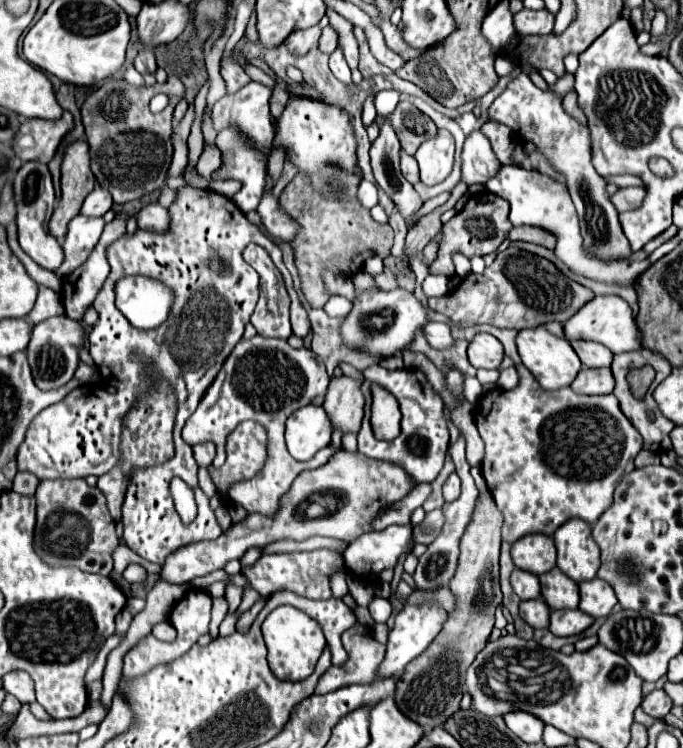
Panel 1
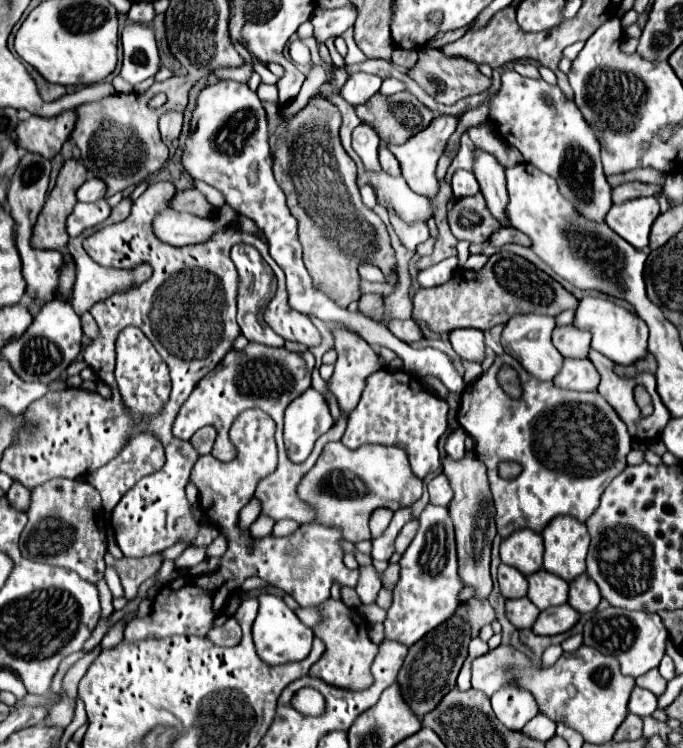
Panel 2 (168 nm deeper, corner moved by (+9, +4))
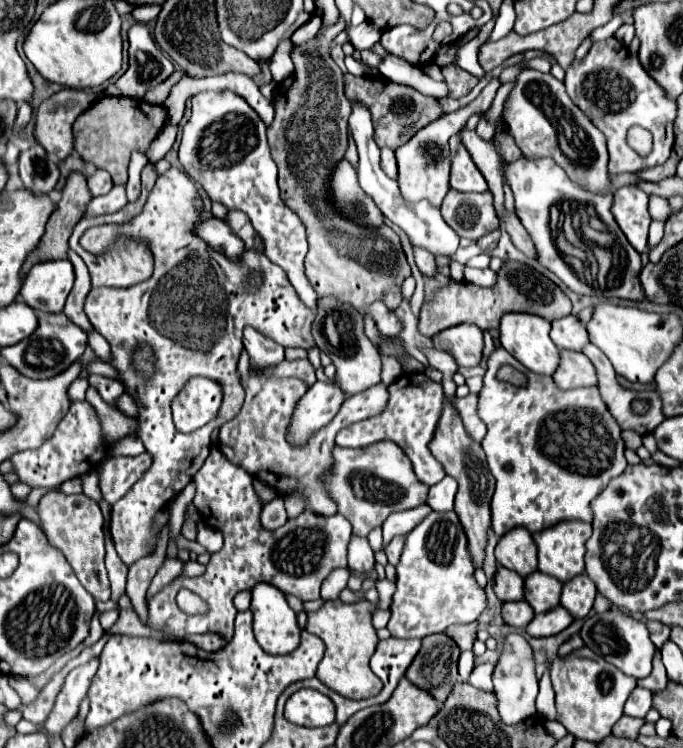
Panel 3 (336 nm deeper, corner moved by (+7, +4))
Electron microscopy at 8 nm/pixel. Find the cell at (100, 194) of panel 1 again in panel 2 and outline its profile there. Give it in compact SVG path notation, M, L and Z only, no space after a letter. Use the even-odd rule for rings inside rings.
M89 178L77 192L77 200L79 202L97 202L101 198L105 198L105 182L99 178Z

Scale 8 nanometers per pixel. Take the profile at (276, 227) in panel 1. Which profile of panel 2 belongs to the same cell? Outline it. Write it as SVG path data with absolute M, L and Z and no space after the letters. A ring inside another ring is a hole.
M221 80L205 86L191 118L191 134L185 140L181 164L193 180L201 180L217 188L227 204L247 218L251 218L265 234L271 258L287 276L289 304L307 316L317 316L325 322L341 322L349 326L351 312L337 308L323 292L313 288L313 280L301 260L301 244L297 238L297 222L285 206L285 194L273 178L273 158L269 150L269 130L265 108L257 94L241 82Z

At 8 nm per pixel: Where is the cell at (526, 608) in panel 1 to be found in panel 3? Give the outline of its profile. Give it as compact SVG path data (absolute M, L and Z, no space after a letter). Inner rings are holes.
M525 600L504 602L501 614L503 614L505 624L515 626L515 628L525 628L535 616L533 608Z

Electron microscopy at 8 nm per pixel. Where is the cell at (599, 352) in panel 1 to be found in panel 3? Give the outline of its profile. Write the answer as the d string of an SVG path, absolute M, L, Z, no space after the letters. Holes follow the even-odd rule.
M571 314L567 318L559 318L551 322L551 340L559 350L581 350L583 346L589 344L589 334L585 326Z

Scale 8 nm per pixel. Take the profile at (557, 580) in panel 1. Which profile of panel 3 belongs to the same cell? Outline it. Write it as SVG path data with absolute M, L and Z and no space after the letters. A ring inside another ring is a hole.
M533 572L525 578L525 600L533 606L535 612L547 612L559 606L561 582L543 572Z

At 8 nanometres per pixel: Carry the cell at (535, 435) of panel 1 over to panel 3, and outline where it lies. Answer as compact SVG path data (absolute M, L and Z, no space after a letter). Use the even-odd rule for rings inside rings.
M497 348L489 356L477 406L479 418L487 424L487 436L483 438L481 446L487 454L489 470L497 480L497 488L491 500L495 534L503 536L515 526L525 526L529 532L539 532L561 520L591 522L593 520L591 500L599 492L603 492L603 488L627 468L621 428L611 416L611 412L607 412L607 406L599 396L599 388L593 386L593 388L561 390L557 388L551 376L541 376L531 370L525 372L527 386L515 388L495 378L495 372L503 364L521 368L521 364L507 350Z

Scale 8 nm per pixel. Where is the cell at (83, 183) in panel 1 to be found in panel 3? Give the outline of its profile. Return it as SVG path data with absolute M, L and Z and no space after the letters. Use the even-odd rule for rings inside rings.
M71 172L61 194L63 198L57 204L55 212L51 212L45 226L45 234L23 264L23 274L27 274L29 268L37 262L67 258L67 240L73 232L73 226L83 218L85 206L91 200L87 178L81 172Z

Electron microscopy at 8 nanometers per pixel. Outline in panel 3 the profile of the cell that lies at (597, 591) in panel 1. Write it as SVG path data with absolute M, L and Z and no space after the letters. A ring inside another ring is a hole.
M587 574L575 576L573 580L563 584L561 606L567 608L575 618L585 618L593 608L595 594L597 594L595 584Z

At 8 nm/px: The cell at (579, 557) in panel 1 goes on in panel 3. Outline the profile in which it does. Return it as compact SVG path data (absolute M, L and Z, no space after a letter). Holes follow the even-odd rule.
M563 520L553 528L533 534L539 550L539 570L567 582L585 572L585 542L591 536L591 524Z

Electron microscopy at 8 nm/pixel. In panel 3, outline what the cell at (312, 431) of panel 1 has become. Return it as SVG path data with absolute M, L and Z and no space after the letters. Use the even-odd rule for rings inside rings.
M315 382L295 406L295 412L287 430L287 442L297 448L305 446L307 440L319 428L327 426L333 420L343 400L345 400L345 394L339 392L337 384Z

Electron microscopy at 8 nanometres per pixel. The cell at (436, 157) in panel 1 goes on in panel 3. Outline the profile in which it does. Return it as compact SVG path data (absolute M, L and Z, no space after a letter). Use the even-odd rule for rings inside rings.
M493 78L471 104L467 104L467 106L455 110L455 112L443 114L435 122L421 128L407 144L403 144L403 146L399 146L395 150L397 166L399 166L397 182L399 182L399 188L401 188L401 194L403 194L405 200L417 202L417 200L425 198L431 204L441 206L441 202L443 202L443 198L445 198L445 194L449 190L449 138L453 134L457 134L473 114L477 114L477 112L483 114L491 106L497 88L499 88L499 80Z

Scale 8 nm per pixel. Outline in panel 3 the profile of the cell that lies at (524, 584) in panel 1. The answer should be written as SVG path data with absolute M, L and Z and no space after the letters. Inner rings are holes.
M503 566L497 568L495 574L495 594L503 600L521 600L523 598L523 578L517 572L511 572Z

